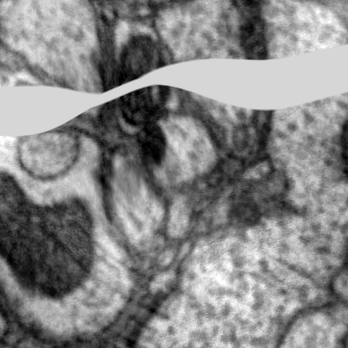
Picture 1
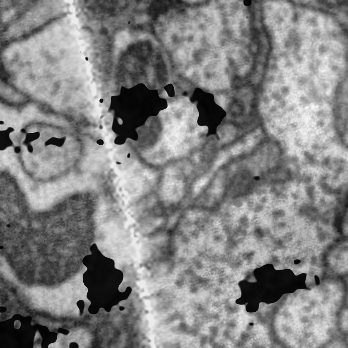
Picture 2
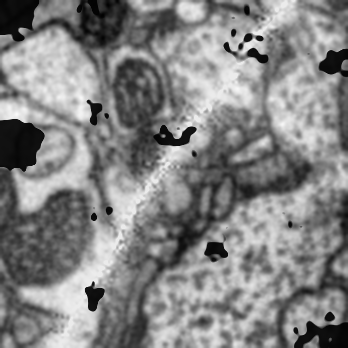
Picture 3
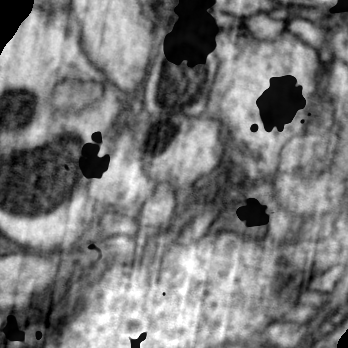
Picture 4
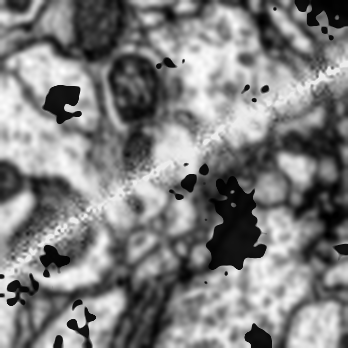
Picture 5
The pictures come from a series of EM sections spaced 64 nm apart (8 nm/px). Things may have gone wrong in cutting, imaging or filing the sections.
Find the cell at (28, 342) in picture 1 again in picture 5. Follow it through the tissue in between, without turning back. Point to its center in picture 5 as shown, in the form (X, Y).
(42, 308)

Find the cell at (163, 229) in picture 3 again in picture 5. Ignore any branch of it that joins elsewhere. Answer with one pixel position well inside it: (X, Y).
(138, 246)

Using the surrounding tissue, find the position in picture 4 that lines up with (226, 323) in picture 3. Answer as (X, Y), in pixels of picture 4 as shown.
(152, 336)

